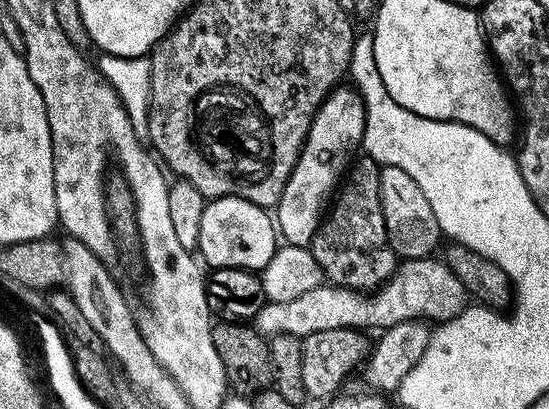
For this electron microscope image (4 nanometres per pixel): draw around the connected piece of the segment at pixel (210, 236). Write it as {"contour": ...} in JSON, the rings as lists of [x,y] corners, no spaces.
{"contour":[[[215,197],[206,204],[197,244],[206,266],[209,264],[214,270],[261,271],[278,248],[274,218],[255,203],[238,197]]]}

